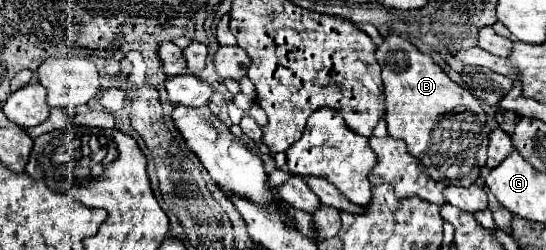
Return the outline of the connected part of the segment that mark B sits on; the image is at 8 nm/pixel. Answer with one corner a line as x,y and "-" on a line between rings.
390,35
378,45
376,59
382,67
388,135
404,139
408,151
422,161
432,179
460,187
474,185
486,163
490,133
480,101
454,83
428,55
398,35

